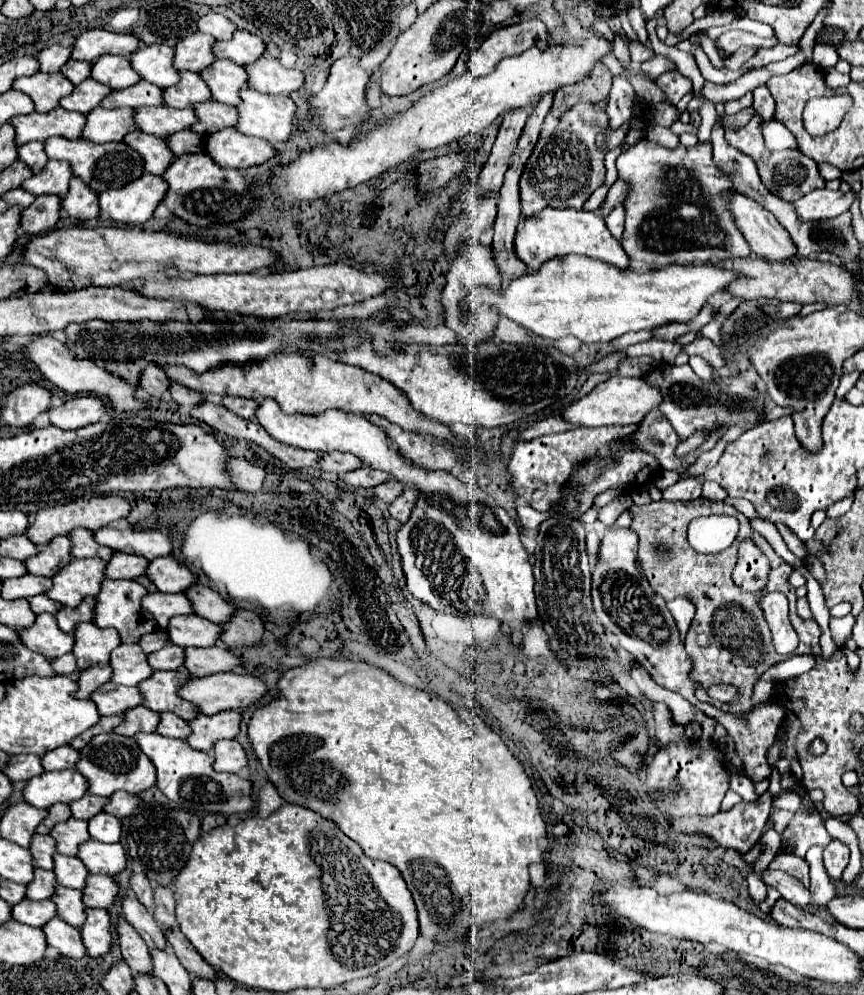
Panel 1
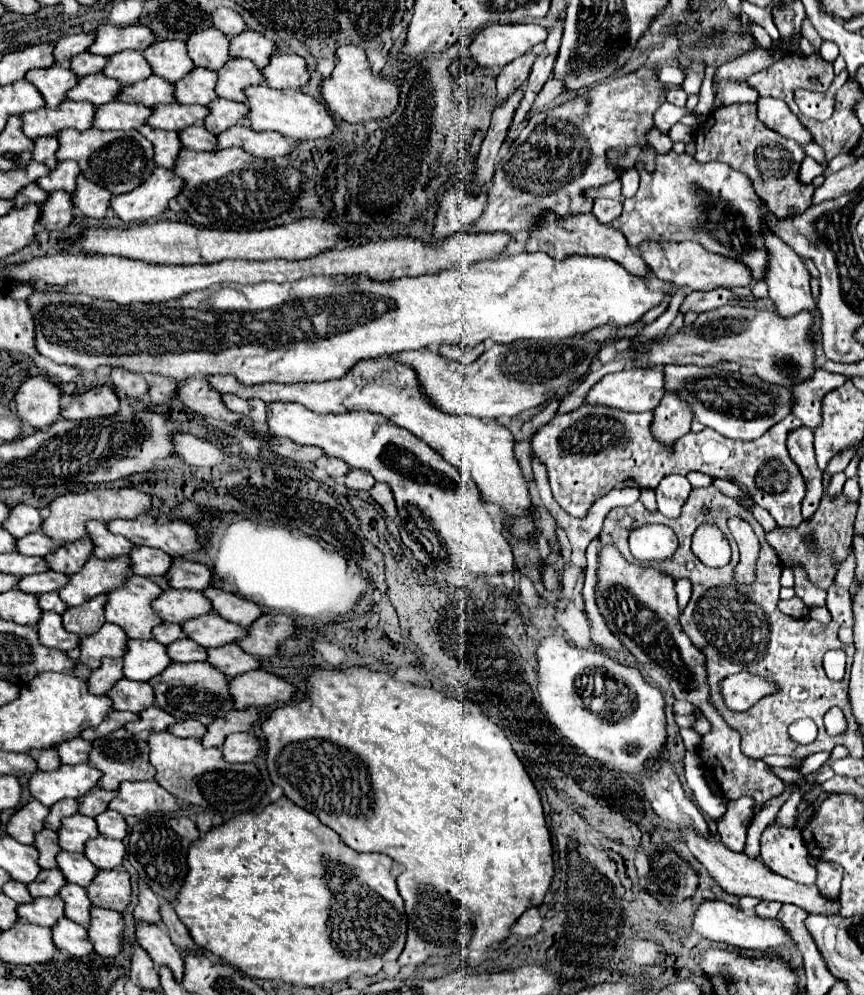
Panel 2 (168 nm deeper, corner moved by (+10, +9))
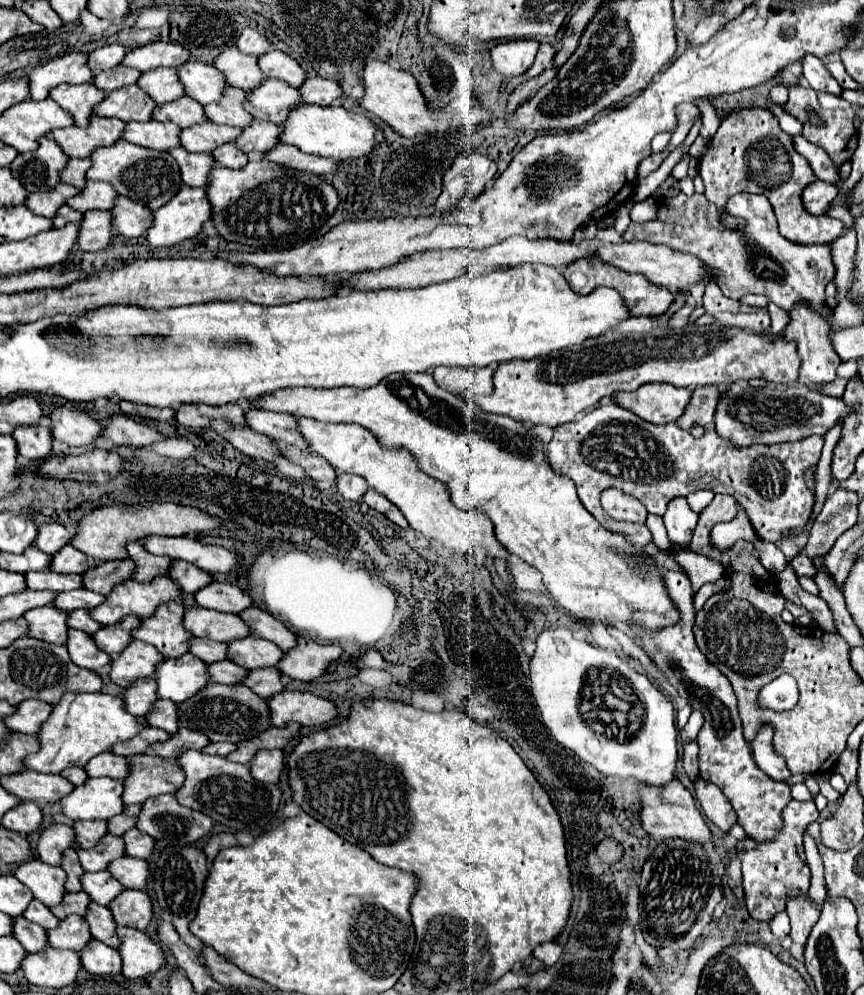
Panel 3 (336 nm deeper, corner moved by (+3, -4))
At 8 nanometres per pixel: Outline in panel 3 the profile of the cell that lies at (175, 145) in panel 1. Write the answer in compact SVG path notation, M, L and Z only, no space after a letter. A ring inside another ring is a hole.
M221 145L219 149L215 149L213 153L215 161L223 167L231 167L231 169L243 169L249 163L249 157L235 145Z

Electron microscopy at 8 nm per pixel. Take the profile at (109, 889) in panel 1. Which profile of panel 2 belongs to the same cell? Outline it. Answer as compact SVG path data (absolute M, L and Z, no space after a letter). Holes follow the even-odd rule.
M98 870L86 894L94 906L114 906L114 910L122 912L130 904L130 874L126 870Z

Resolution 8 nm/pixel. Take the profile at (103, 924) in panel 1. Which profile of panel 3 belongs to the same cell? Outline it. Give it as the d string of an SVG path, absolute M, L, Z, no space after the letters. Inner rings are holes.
M117 927L121 939L123 975L129 979L143 979L167 965L163 949L143 931L131 927Z

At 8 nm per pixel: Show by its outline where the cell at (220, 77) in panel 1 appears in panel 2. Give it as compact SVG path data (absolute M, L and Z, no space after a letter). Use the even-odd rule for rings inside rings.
M242 58L228 60L216 74L218 74L216 94L220 98L234 100L234 102L246 102L244 88L262 82L262 76L256 64Z

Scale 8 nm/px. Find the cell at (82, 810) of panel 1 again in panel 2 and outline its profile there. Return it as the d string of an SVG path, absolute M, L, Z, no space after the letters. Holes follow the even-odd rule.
M92 788L88 794L76 798L78 800L78 812L86 816L98 816L108 808L108 802L116 796L116 792L108 792L102 788Z

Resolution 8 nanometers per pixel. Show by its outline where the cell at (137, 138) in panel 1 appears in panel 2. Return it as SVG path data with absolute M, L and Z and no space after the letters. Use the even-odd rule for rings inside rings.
M140 126L138 132L142 136L146 136L152 146L154 146L154 164L156 166L164 166L164 168L172 168L176 156L178 156L178 150L182 148L180 140L178 140L178 134L176 132L164 132L160 128L152 128L152 126Z

